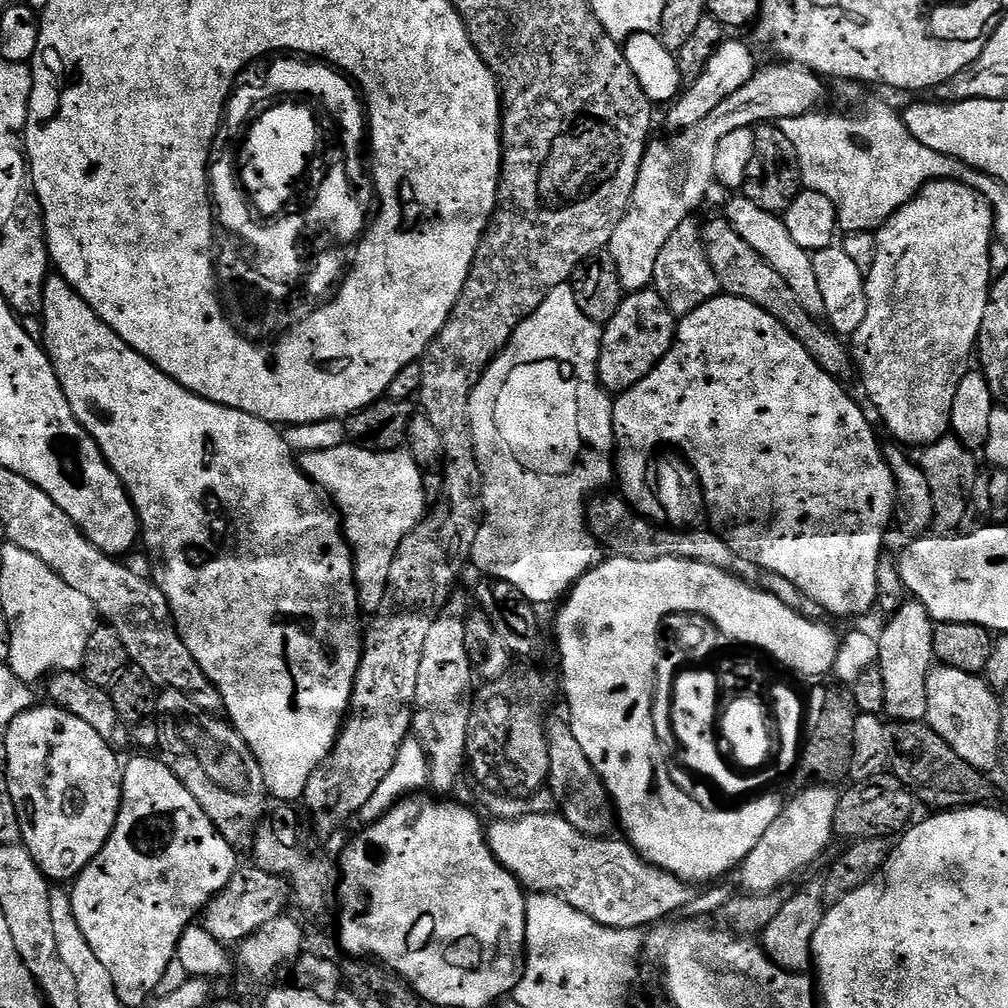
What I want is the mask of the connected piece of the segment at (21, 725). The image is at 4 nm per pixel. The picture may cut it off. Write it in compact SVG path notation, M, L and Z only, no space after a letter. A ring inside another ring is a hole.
M51 702L18 714L18 718L3 729L2 742L6 746L8 789L18 814L20 839L24 847L49 881L75 881L110 838L120 813L122 760L116 757L119 756L117 749L109 746L94 726L82 722L82 718L74 718L74 714Z

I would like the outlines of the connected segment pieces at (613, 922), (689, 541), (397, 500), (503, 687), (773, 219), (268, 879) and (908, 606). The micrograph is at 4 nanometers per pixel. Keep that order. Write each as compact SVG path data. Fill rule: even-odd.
M536 812L515 820L496 818L491 822L493 824L489 823L486 828L490 850L498 858L500 865L514 874L521 886L532 894L558 894L566 903L574 906L574 910L582 910L582 914L594 918L594 922L602 926L647 929L675 917L682 906L686 906L686 902L694 899L693 885L649 864L636 853L627 839L587 836L574 830L574 826L570 826L570 822L566 822L563 816L547 812Z
M604 494L589 499L586 504L588 532L596 539L597 545L604 544L611 555L635 560L653 560L654 558L686 558L694 562L706 562L706 566L718 566L731 569L734 553L727 539L716 532L707 532L704 526L661 526L651 520L636 515L628 505L627 499L619 495L604 497Z
M351 442L334 450L301 452L298 467L321 493L332 495L340 511L339 519L344 519L344 539L352 550L361 613L376 612L382 606L382 598L386 598L390 566L394 566L398 546L424 518L425 473L406 450L371 452Z
M520 672L509 675L503 680L494 680L483 685L485 688L475 693L472 701L472 713L470 714L470 726L468 727L468 755L467 763L470 765L470 772L476 775L476 780L484 788L489 788L487 791L492 794L503 794L513 798L531 798L541 791L548 783L548 771L550 770L550 750L548 749L548 729L546 721L549 719L548 707L552 704L552 699L558 696L558 680L552 676L547 676L544 672Z
M743 194L733 196L736 197L729 202L728 212L726 212L726 219L730 222L730 226L742 239L750 242L750 246L754 246L758 254L762 254L766 263L774 266L774 270L778 270L782 282L786 282L786 286L794 290L794 298L802 302L802 310L806 310L806 314L817 318L823 317L822 289L819 288L818 278L814 275L813 253L794 242L785 221L777 213L762 210L762 206L754 206L754 202L750 202Z
M259 866L251 867L241 867L202 913L202 926L222 945L239 945L247 936L262 930L266 922L285 915L288 900L290 904L290 884L285 877L270 874Z
M914 598L909 599L894 615L887 617L885 626L878 632L878 667L885 682L885 706L883 715L889 721L902 724L918 724L927 721L926 682L932 673L934 654L934 621Z

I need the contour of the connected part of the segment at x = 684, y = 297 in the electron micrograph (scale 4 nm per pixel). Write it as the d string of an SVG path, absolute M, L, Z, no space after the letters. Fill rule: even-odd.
M689 218L670 234L666 246L662 246L662 254L658 254L658 262L654 262L654 278L651 287L666 302L666 306L678 318L683 318L702 306L708 300L721 295L722 289L704 249L704 233L701 225Z

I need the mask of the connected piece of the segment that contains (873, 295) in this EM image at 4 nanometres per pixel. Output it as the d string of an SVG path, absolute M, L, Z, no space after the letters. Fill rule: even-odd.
M932 180L910 202L901 206L885 224L881 224L875 233L876 253L872 256L872 265L867 265L864 289L868 305L866 319L862 326L850 338L850 351L858 373L858 380L864 383L864 392L870 403L876 407L882 423L888 427L888 432L896 440L904 444L920 444L927 446L950 432L950 410L954 406L954 394L958 394L958 382L970 371L968 359L973 359L977 347L979 332L982 330L982 318L986 313L989 289L993 285L992 274L992 240L994 244L994 213L988 204L988 199L979 196L972 188L958 180Z

